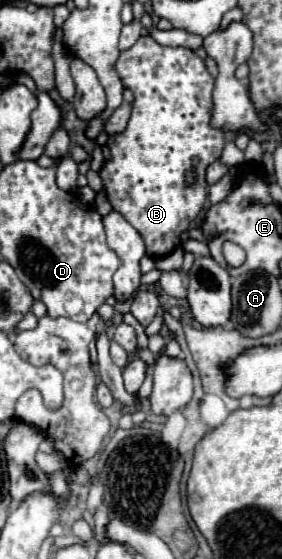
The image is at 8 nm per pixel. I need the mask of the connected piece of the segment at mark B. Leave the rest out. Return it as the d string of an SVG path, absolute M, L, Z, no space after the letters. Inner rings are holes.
M150 36L120 52L116 72L134 94L132 114L126 130L108 138L112 158L102 164L100 176L112 208L142 232L148 256L160 258L180 244L180 234L202 210L208 196L204 170L220 158L226 144L224 130L210 124L214 78L190 48L166 48ZM188 170L196 174L194 184L186 182Z

